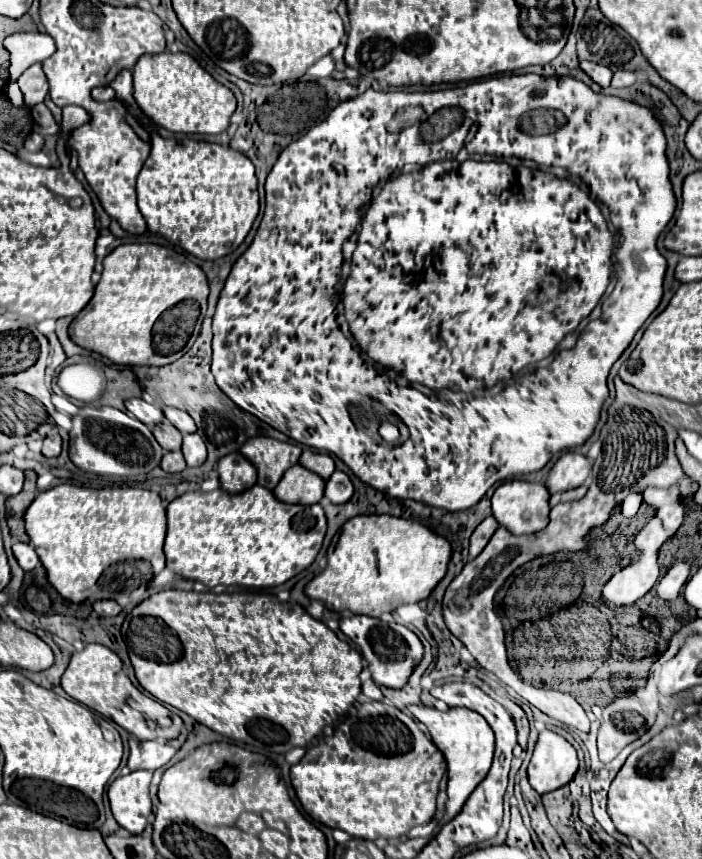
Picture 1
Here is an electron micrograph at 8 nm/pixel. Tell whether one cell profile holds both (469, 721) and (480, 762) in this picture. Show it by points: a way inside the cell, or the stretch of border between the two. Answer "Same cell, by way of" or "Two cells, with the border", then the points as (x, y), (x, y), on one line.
Same cell, by way of (478, 746)

